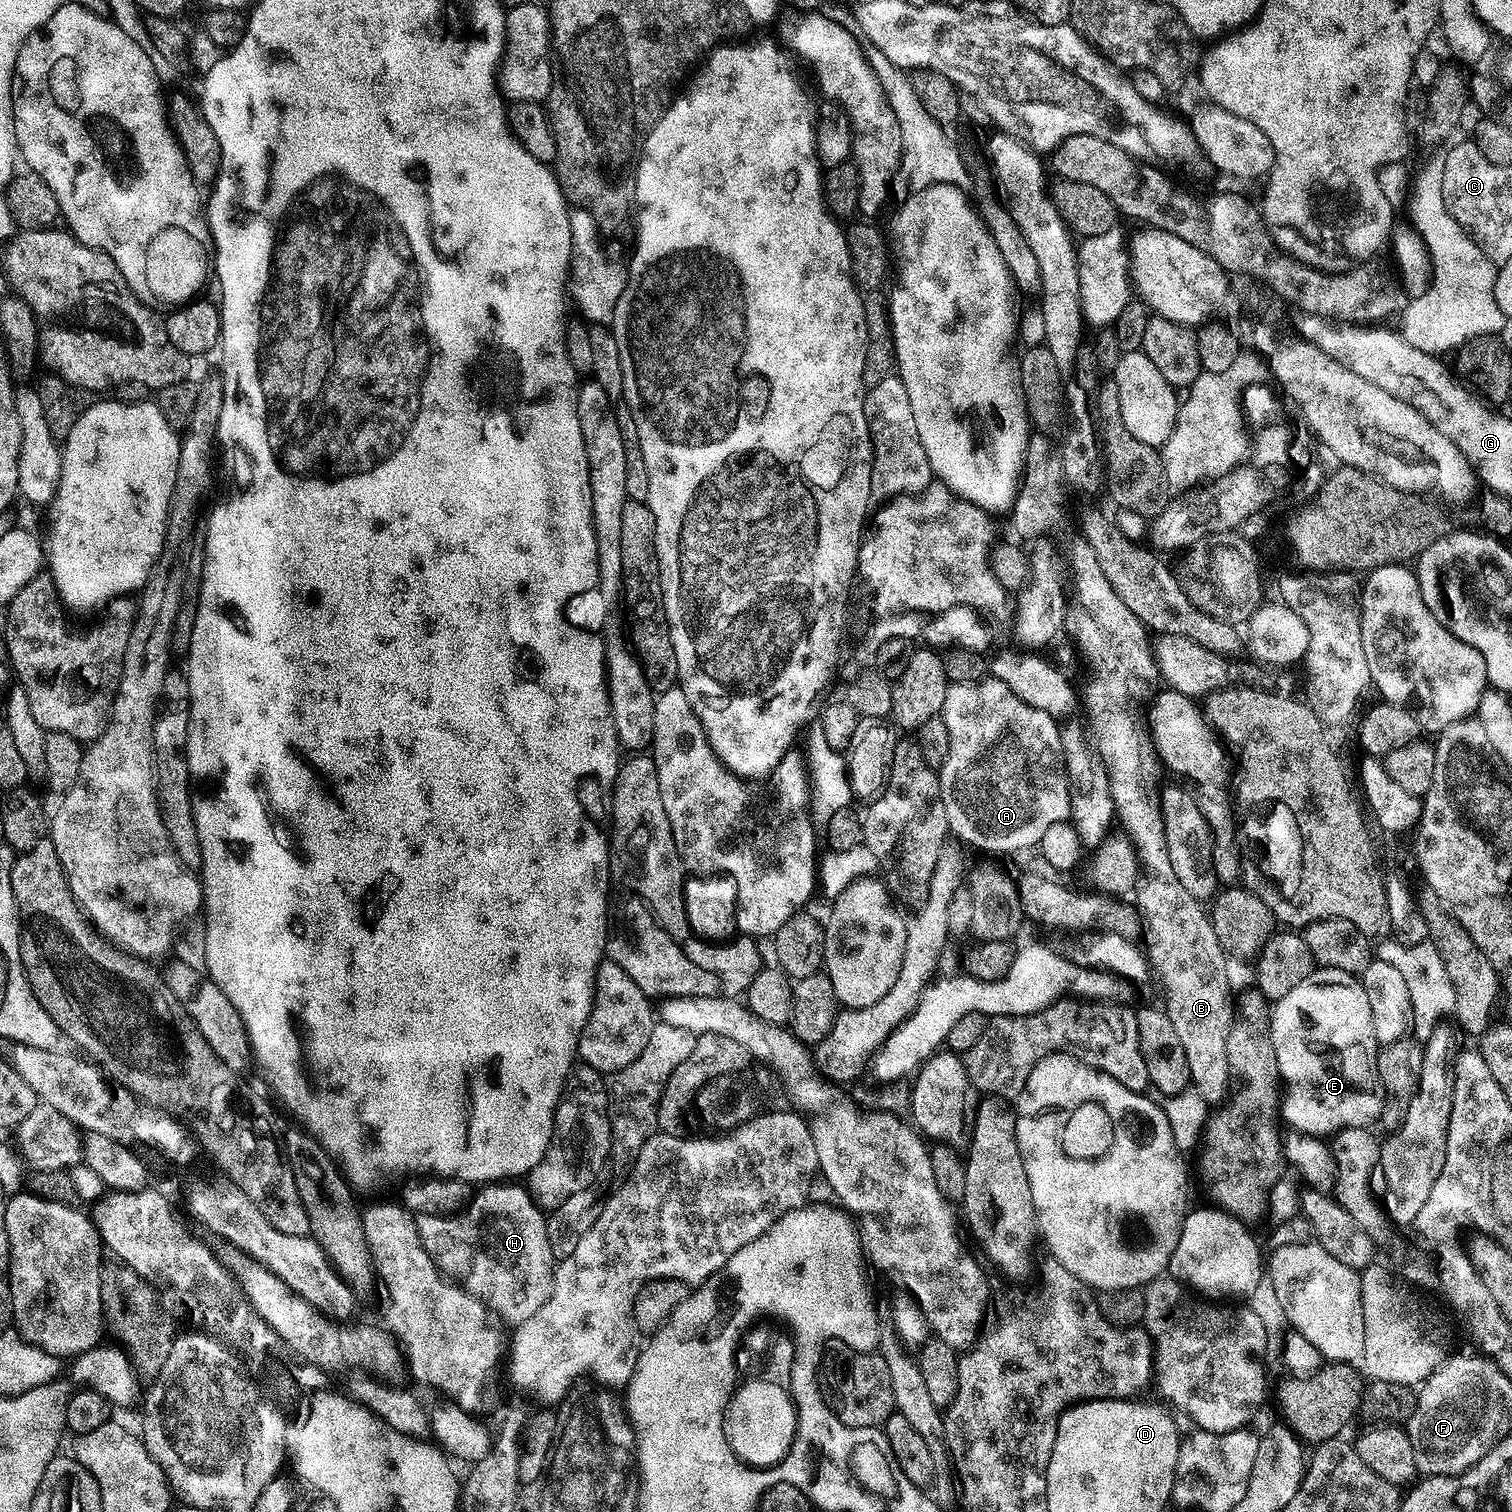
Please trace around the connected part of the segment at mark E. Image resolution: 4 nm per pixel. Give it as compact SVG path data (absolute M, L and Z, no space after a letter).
M1317 967L1309 979L1304 980L1298 986L1294 986L1294 990L1290 990L1290 994L1286 994L1282 999L1275 1001L1273 1008L1276 1009L1272 1012L1272 1025L1267 1025L1266 1031L1269 1040L1272 1041L1272 1049L1276 1055L1275 1071L1282 1082L1284 1079L1282 1108L1284 1104L1284 1120L1289 1124L1287 1127L1309 1135L1324 1136L1341 1132L1344 1128L1362 1128L1371 1125L1371 1120L1375 1121L1379 1117L1380 1108L1384 1104L1384 1091L1378 1078L1378 1062L1376 1061L1378 1045L1370 1018L1369 1003L1366 1002L1363 987L1358 983L1357 977L1353 973L1343 972L1337 968Z

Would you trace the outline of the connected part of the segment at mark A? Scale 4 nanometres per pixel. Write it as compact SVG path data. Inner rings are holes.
M985 678L979 684L949 684L946 690L947 704L1006 704L1006 734L1004 734L1004 744L1000 744L1000 752L996 752L996 756L992 756L992 760L984 760L984 764L980 764L980 768L972 768L972 772L980 772L980 776L972 776L972 772L964 772L964 776L960 776L960 784L956 784L956 788L948 788L948 792L944 792L942 798L942 806L948 804L948 813L946 813L946 822L948 823L949 833L957 841L965 840L972 848L981 848L984 852L1020 852L1023 848L1035 849L1040 843L1042 834L1046 834L1046 830L1050 830L1050 826L1065 823L1072 814L1072 799L1070 798L1070 786L1068 785L1068 770L1064 764L1064 751L1062 750L1062 742L1060 734L1061 725L1058 726L1057 717L1046 714L1044 710L1035 710L1032 706L1026 704L1022 698L1015 696L1014 692L1004 684L993 678ZM1011 752L1016 756L1016 762L1012 762Z

